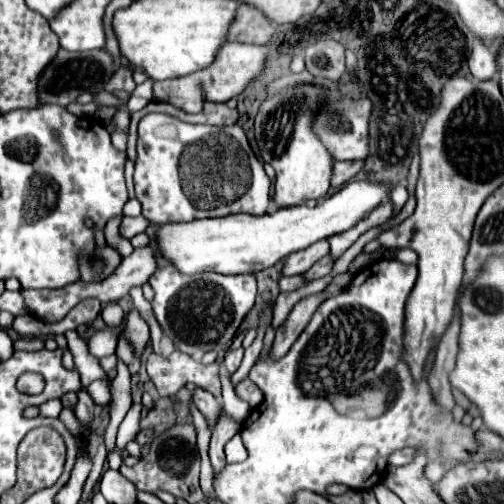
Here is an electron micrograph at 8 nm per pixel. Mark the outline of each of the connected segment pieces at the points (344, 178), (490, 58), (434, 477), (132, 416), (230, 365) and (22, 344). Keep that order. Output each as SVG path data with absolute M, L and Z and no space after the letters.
M336 161L334 175L332 175L332 187L342 187L352 177L356 177L364 169L364 161Z
M478 39L474 41L474 51L472 51L468 63L470 63L470 73L474 75L476 81L490 81L490 79L496 79L496 75L498 75L494 55Z
M432 461L432 463L426 465L426 477L428 477L432 483L434 483L434 481L440 481L440 477L444 477L444 471L446 471L446 469L444 469L442 463L434 463L434 461Z
M134 401L128 415L124 417L124 421L120 423L118 427L118 439L116 439L116 445L118 445L118 451L122 451L126 447L128 441L134 439L134 435L138 433L138 421L140 421L140 409L142 409L142 403L140 401Z
M242 347L226 353L226 357L224 357L224 367L228 369L228 373L234 373L234 371L240 367L242 357L244 357L244 349L242 349Z
M20 337L14 341L14 349L18 351L38 351L44 349L44 341L38 337Z

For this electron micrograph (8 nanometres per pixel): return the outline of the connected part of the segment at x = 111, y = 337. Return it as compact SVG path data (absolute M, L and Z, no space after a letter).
M110 327L96 329L96 331L90 335L90 339L88 339L88 351L90 351L96 359L114 355L114 353L116 353L116 345L118 345L118 335L116 335Z

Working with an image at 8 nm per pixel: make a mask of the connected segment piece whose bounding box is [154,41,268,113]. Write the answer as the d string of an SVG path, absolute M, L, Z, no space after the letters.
M230 41L230 43L222 45L220 53L216 55L216 61L210 67L206 67L202 71L196 71L196 73L190 73L186 77L156 81L154 83L154 99L170 103L174 107L180 107L186 113L198 113L204 101L226 103L228 99L240 95L246 89L246 85L256 81L256 77L260 77L260 73L264 73L264 67L268 63L266 55L268 55L266 47L244 45L244 43Z

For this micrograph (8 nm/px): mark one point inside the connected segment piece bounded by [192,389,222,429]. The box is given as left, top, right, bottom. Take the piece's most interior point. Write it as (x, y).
(211, 409)

